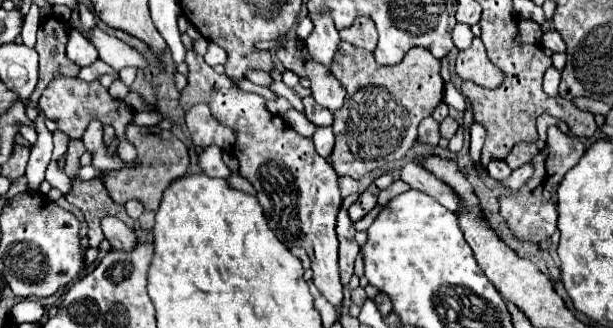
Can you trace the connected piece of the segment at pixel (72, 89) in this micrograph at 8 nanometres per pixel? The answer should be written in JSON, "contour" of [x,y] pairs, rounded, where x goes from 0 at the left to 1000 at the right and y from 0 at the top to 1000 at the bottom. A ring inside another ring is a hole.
{"contour":[[[93,232],[70,280],[70,293],[64,305],[64,329],[67,329],[67,341],[73,341],[73,354],[80,366],[86,366],[93,378],[93,396],[106,402],[113,421],[122,421],[122,427],[135,421],[135,402],[142,396],[148,366],[162,366],[165,378],[181,378],[194,415],[194,451],[191,451],[194,482],[201,494],[217,494],[223,482],[220,445],[204,421],[204,390],[217,372],[217,335],[210,335],[210,323],[201,305],[181,299],[178,280],[162,256],[162,244],[132,250],[129,238]]]}

